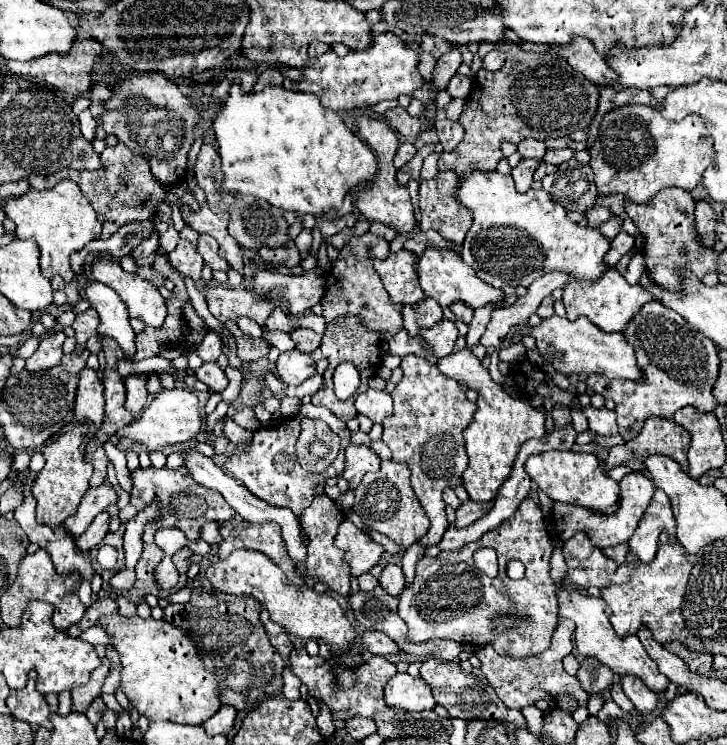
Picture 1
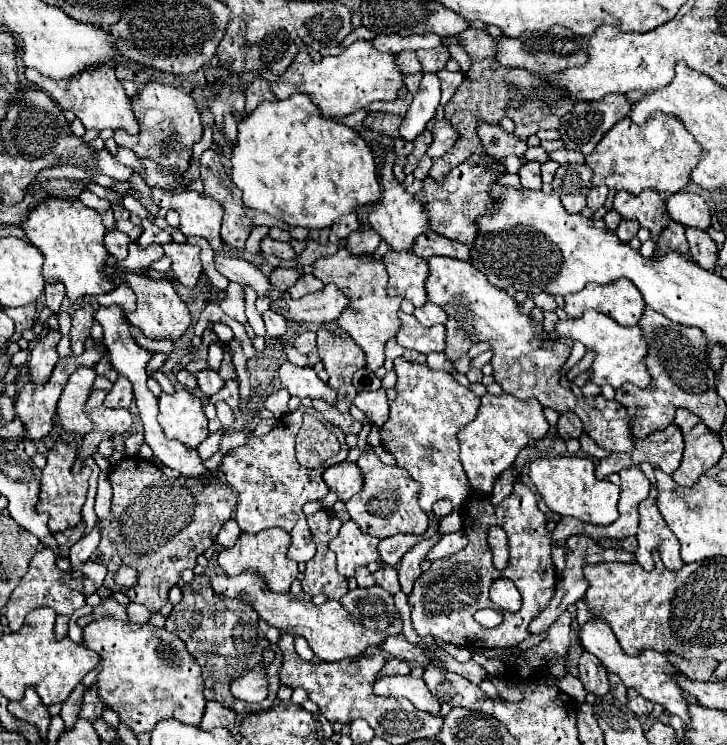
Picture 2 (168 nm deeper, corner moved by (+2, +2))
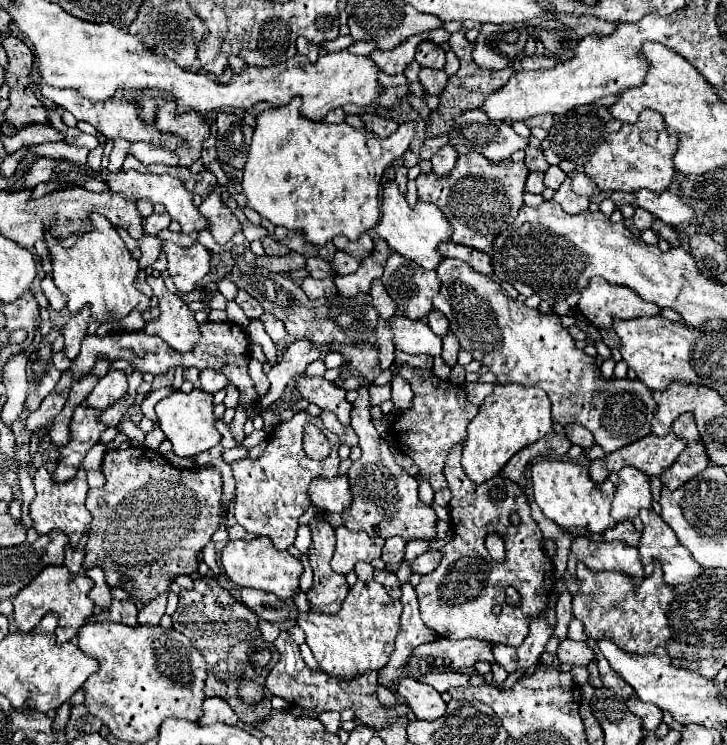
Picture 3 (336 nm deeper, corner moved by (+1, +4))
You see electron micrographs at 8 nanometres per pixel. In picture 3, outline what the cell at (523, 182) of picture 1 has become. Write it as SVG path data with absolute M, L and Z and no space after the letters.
M531 171L525 183L525 191L529 193L543 193L545 185L543 185L543 173L541 171Z

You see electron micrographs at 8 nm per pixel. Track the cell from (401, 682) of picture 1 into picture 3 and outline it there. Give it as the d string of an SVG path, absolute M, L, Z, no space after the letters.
M413 677L399 679L391 687L391 691L407 699L413 713L423 721L435 721L445 713L445 701L441 699L441 695L431 685L425 685Z

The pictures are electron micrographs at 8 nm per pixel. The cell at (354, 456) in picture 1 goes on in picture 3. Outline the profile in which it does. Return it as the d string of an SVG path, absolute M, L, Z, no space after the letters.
M337 475L333 479L319 477L315 479L315 483L311 483L309 493L311 493L311 503L325 511L341 513L353 503L347 475Z

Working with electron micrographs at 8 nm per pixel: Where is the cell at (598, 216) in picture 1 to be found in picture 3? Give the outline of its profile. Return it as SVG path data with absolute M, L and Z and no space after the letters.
M573 171L569 173L571 177L571 187L577 195L583 195L583 197L593 197L593 195L599 195L599 187L583 173L583 171Z

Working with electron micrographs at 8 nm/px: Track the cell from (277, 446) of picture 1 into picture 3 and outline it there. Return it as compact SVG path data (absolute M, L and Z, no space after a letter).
M307 411L295 413L291 421L285 421L275 427L275 431L267 439L267 447L257 459L241 459L231 463L233 475L235 475L235 505L233 505L233 515L239 525L243 525L249 533L253 535L267 535L273 545L279 551L287 551L295 537L297 537L297 527L299 527L299 517L309 509L309 485L313 479L321 477L323 471L329 471L331 477L337 475L339 467L339 437L331 433L331 445L333 451L329 459L325 461L311 461L301 445L303 437L303 427L311 423L313 417Z

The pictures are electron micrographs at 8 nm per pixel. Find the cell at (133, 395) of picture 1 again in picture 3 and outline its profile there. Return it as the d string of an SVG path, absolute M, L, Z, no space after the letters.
M111 369L105 377L99 379L97 387L89 393L87 405L93 409L107 409L109 405L121 401L127 393L127 377L123 371Z

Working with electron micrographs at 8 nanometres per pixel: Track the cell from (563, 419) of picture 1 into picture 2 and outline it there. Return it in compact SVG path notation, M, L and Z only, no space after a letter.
M564 413L560 415L560 421L558 421L558 433L562 439L578 439L584 431L582 427L582 421L574 415L574 413Z

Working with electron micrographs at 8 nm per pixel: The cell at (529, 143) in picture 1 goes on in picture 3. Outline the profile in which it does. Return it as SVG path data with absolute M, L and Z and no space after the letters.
M481 109L465 111L457 127L449 131L449 143L463 155L479 151L491 161L509 159L515 151L527 149L529 141L513 131L505 121L491 121Z

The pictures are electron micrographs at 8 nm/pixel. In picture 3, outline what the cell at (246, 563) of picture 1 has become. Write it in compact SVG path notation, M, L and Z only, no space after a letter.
M357 581L355 587L351 587L347 599L341 605L339 613L325 615L325 613L293 613L293 607L289 607L285 601L281 601L277 595L261 591L261 589L241 589L241 601L245 607L255 611L261 619L271 621L271 623L281 623L281 621L295 621L307 637L307 645L311 647L319 667L335 677L343 679L353 679L355 675L375 669L379 671L381 667L387 665L391 653L393 653L393 643L399 633L399 615L403 611L403 605L399 599L393 599L383 585L377 581L363 583Z

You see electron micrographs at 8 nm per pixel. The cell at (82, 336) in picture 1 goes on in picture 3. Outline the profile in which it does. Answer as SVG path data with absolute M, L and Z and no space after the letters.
M83 307L77 311L65 325L63 325L63 335L65 335L65 355L69 359L75 359L79 355L79 347L83 337L87 335L87 325L89 325L89 307Z

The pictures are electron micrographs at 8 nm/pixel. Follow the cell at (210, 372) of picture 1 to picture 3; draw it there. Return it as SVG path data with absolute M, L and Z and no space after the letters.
M205 369L201 371L201 377L199 377L199 387L205 391L205 393L217 393L221 389L225 389L229 385L227 377L221 373L221 371L215 371L215 369Z

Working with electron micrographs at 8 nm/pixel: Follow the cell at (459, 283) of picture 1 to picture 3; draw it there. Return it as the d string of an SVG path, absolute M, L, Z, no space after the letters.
M443 259L437 265L437 275L443 285L439 289L439 295L433 299L433 307L449 319L451 331L457 335L461 349L469 351L473 359L489 367L489 371L497 375L497 381L501 385L519 383L523 387L539 387L547 391L549 401L553 405L553 419L561 425L579 423L587 427L595 435L595 443L601 445L605 453L613 453L651 433L651 419L657 405L651 397L649 387L629 379L601 379L599 369L593 363L595 359L587 357L581 349L575 347L573 337L567 329L561 327L559 317L555 313L545 315L539 309L519 305L515 299L507 295L507 291L499 283L495 283L487 275L473 271L461 259Z

